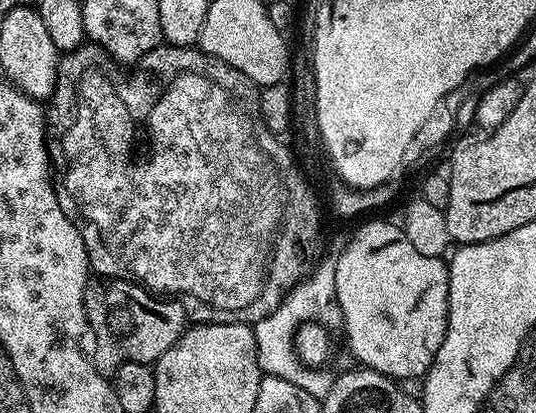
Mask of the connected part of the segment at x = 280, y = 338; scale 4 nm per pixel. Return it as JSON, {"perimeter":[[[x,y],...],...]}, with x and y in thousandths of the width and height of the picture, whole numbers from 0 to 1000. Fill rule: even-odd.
{"perimeter":[[[584,656],[578,663],[586,668],[586,695],[571,695],[571,705],[556,714],[556,724],[530,724],[504,765],[474,782],[472,794],[481,881],[494,906],[530,913],[530,923],[545,923],[545,932],[560,932],[560,942],[604,961],[616,949],[618,910],[608,910],[606,896],[573,889],[556,860],[552,838],[558,792],[573,777],[591,777],[595,768],[608,763],[608,753],[616,753],[616,743],[608,743],[608,676],[601,676],[601,666],[588,666]]]}

